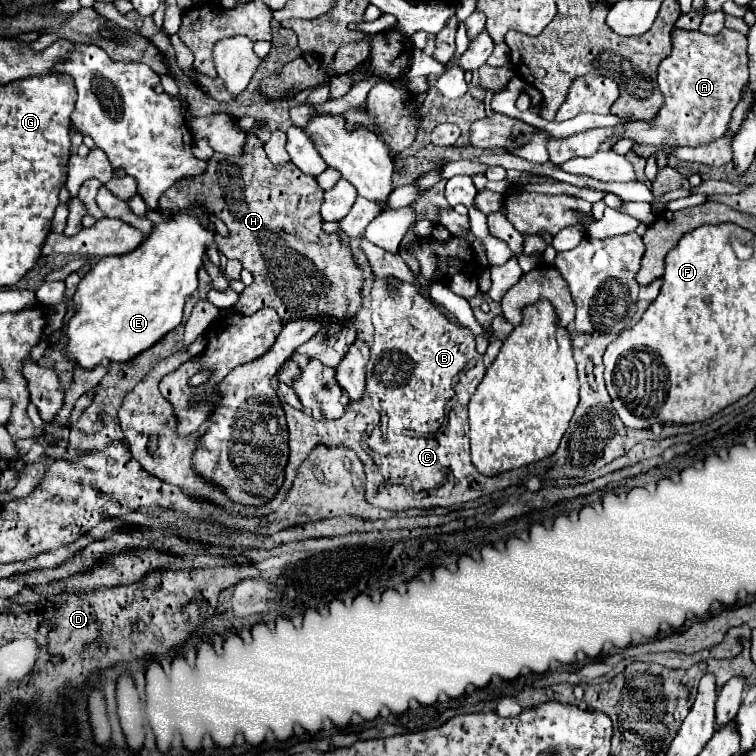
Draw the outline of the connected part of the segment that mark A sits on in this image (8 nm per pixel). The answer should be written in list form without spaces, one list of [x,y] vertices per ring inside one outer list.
[[[724,28],[718,34],[702,34],[698,30],[672,30],[672,54],[660,62],[658,86],[664,104],[656,120],[630,120],[610,128],[594,128],[568,138],[554,138],[546,134],[546,148],[552,164],[562,164],[576,156],[592,156],[604,142],[614,138],[628,138],[634,144],[662,146],[700,146],[720,138],[728,130],[730,114],[740,102],[742,86],[748,82],[748,54],[746,36]]]

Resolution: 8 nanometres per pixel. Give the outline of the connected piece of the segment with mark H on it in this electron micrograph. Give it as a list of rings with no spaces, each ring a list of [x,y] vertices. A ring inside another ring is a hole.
[[[248,134],[244,142],[242,156],[224,156],[214,154],[208,160],[208,168],[200,176],[190,176],[178,180],[172,188],[168,188],[158,202],[160,210],[178,210],[186,206],[186,200],[204,200],[204,208],[210,210],[228,226],[230,238],[218,240],[218,250],[226,258],[236,258],[254,274],[254,282],[244,288],[234,310],[238,314],[254,314],[260,308],[274,308],[282,320],[316,316],[322,318],[322,324],[330,322],[330,316],[338,318],[338,322],[356,316],[360,310],[360,286],[362,274],[358,272],[348,244],[340,240],[338,234],[322,232],[320,206],[324,202],[324,190],[318,186],[314,176],[300,172],[292,162],[272,164],[264,152],[264,142],[256,134]]]

